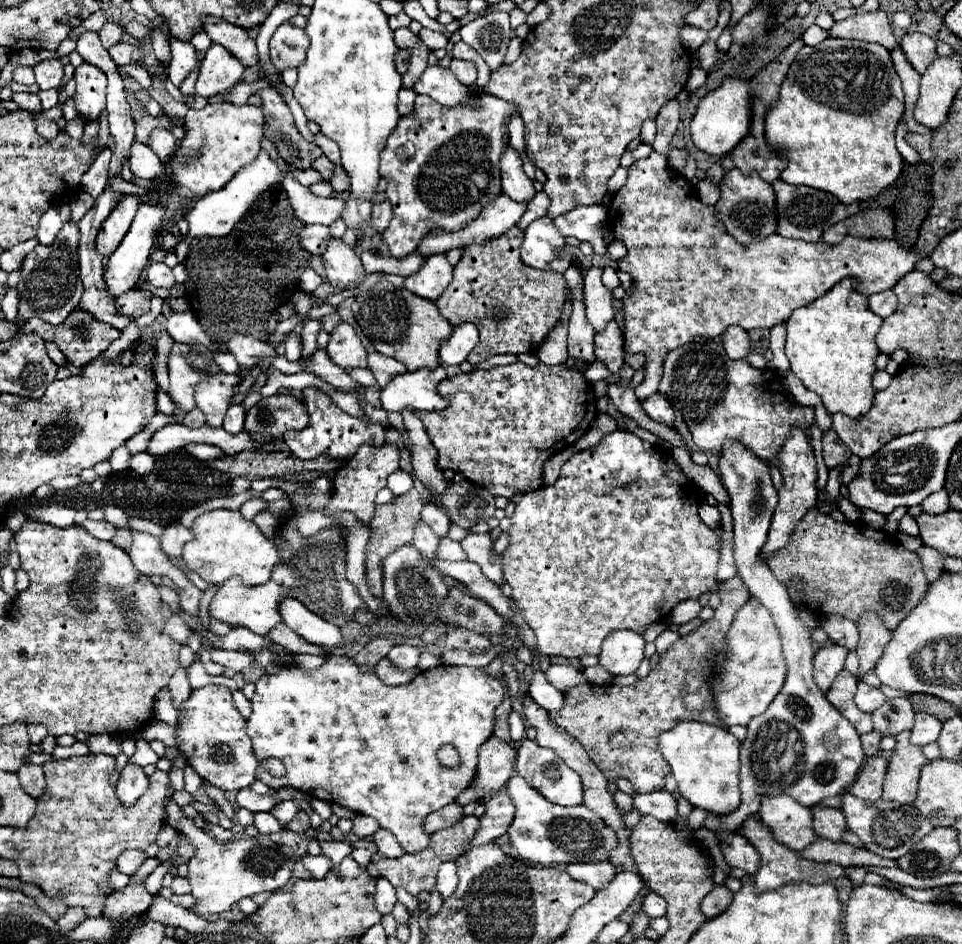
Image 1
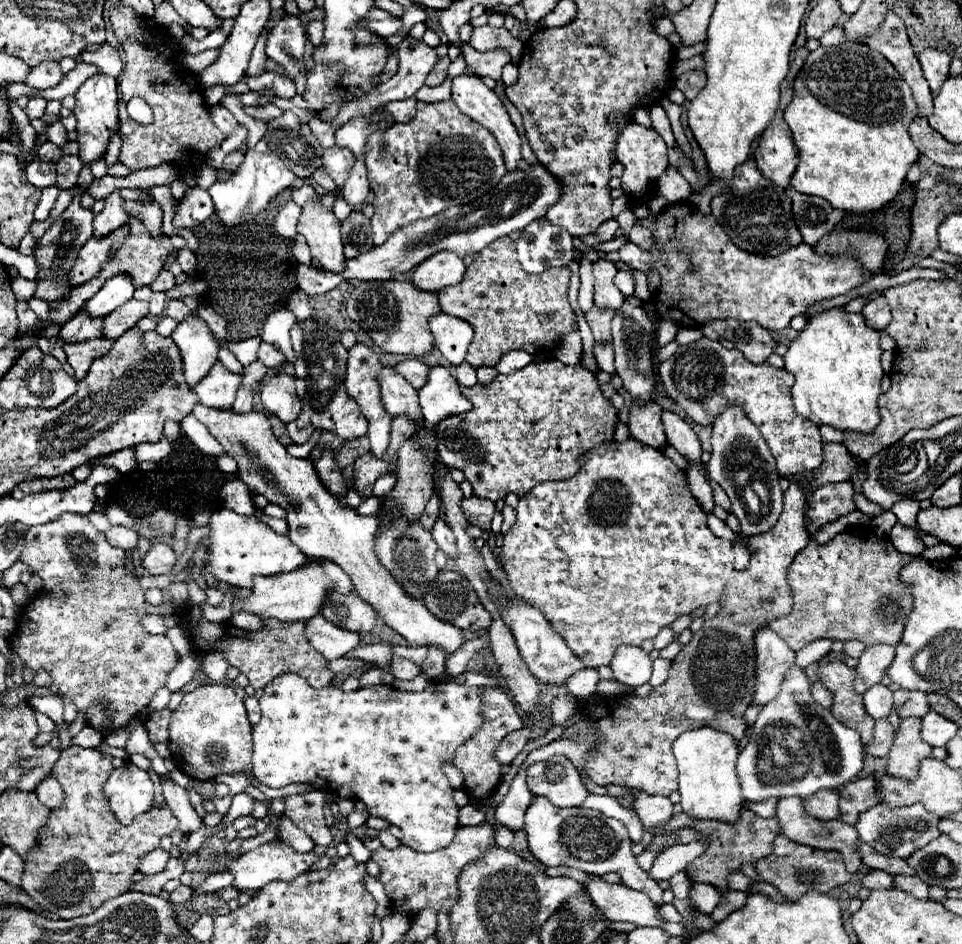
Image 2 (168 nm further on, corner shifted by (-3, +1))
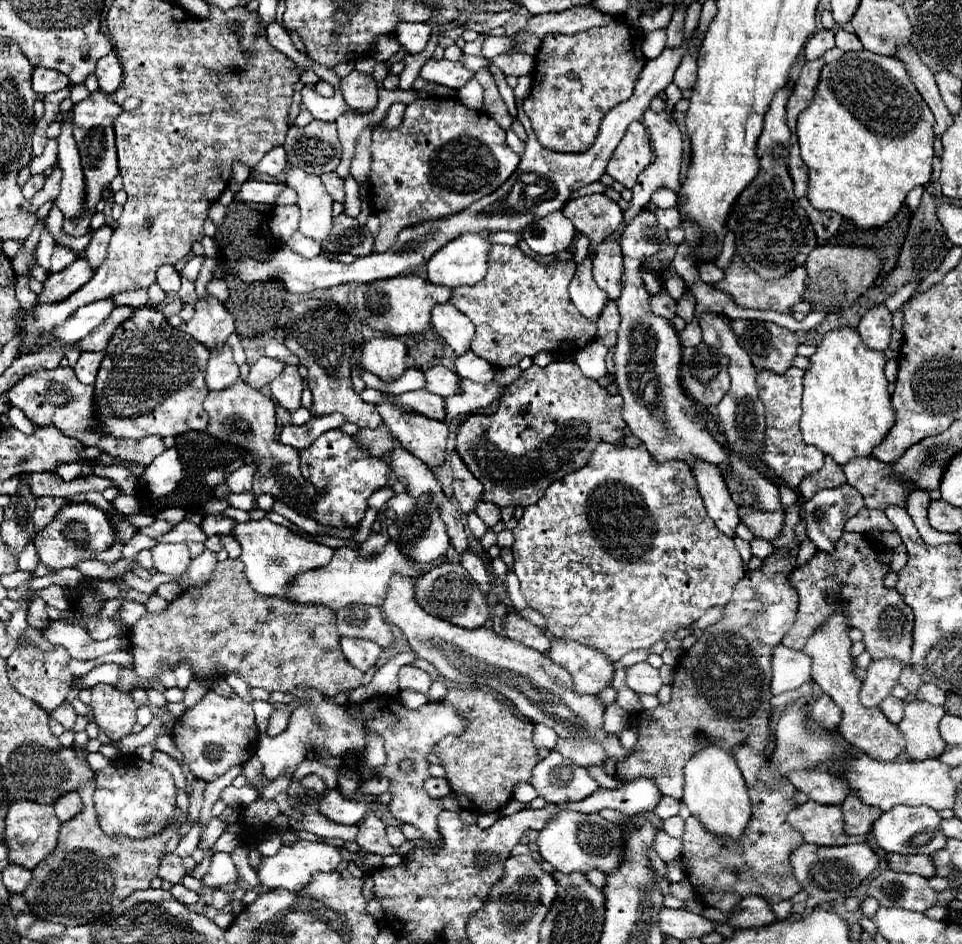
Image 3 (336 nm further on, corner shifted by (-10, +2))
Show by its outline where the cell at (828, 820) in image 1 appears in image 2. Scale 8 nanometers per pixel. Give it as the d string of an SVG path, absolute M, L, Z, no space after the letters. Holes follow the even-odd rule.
M819 790L811 798L803 800L805 810L819 820L833 820L839 812L839 792L837 790Z

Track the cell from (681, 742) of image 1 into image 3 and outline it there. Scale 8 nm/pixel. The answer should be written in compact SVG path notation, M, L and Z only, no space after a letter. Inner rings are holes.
M704 735L698 737L702 747L690 757L690 761L684 767L684 797L682 801L688 805L690 813L702 821L702 825L716 833L716 835L730 835L734 839L740 839L750 815L750 799L748 799L748 787L744 783L744 777L740 769L736 767L736 759L732 751L716 747L716 743L708 743Z

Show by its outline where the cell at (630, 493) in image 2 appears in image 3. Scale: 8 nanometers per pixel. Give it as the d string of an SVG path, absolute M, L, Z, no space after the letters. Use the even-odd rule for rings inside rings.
M602 443L600 447L596 447L596 451L592 453L592 459L588 461L586 467L582 467L580 471L574 471L570 475L564 475L564 479L558 479L556 483L552 483L548 487L548 491L544 493L544 497L538 503L528 505L524 509L524 515L518 521L518 527L512 533L514 533L514 545L512 545L514 573L520 579L522 595L526 597L528 605L546 617L548 631L554 637L580 641L582 645L602 651L608 657L608 661L612 661L612 663L618 661L620 657L624 657L628 651L652 647L668 631L676 633L678 629L692 625L706 613L706 609L710 609L714 605L730 603L734 585L746 573L744 561L734 547L734 539L728 539L722 531L716 531L716 525L712 523L712 519L708 519L708 515L704 511L704 501L700 499L700 495L696 491L696 483L694 483L690 467L680 459L660 463L648 453L648 449L644 445L630 449L626 445L618 447L618 445Z

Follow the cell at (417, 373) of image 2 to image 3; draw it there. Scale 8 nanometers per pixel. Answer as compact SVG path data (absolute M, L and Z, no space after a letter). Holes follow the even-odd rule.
M436 365L436 367L430 367L430 369L424 369L424 379L426 379L426 389L440 395L440 397L446 397L446 395L454 395L458 389L458 375L452 373L450 369L442 367L442 365Z

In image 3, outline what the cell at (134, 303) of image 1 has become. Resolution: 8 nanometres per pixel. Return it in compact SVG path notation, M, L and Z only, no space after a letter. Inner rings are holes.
M126 305L116 307L116 311L112 311L112 315L100 327L96 327L88 337L84 337L78 343L80 351L106 351L112 333L116 331L116 327L120 327L120 323L124 323L124 319L132 317L132 309L134 307L126 307Z

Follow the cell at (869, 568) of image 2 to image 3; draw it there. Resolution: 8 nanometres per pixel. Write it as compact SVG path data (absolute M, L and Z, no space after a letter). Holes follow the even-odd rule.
M844 533L834 551L816 553L806 565L798 567L790 575L790 583L798 589L800 607L792 629L784 635L782 643L796 651L804 649L806 639L822 627L834 613L842 613L850 627L858 627L864 637L866 651L872 659L896 657L904 665L910 663L912 647L912 609L904 603L904 597L896 589L884 585L884 577L890 571L890 563L880 561L878 543L864 533Z

